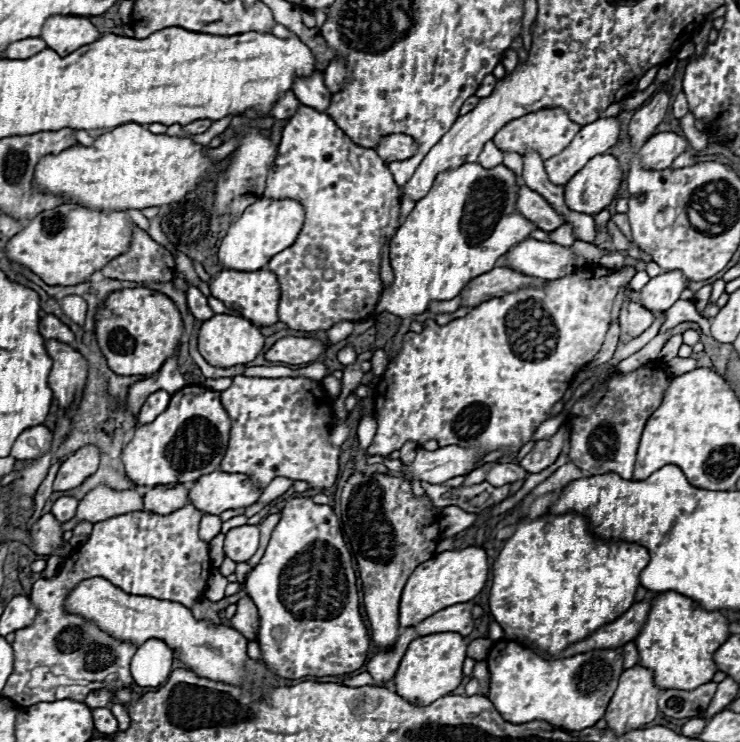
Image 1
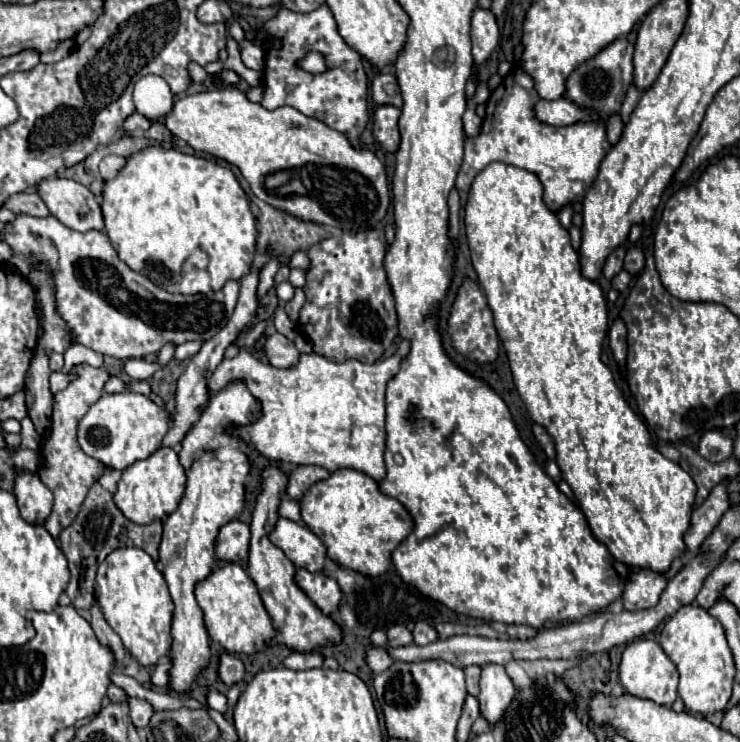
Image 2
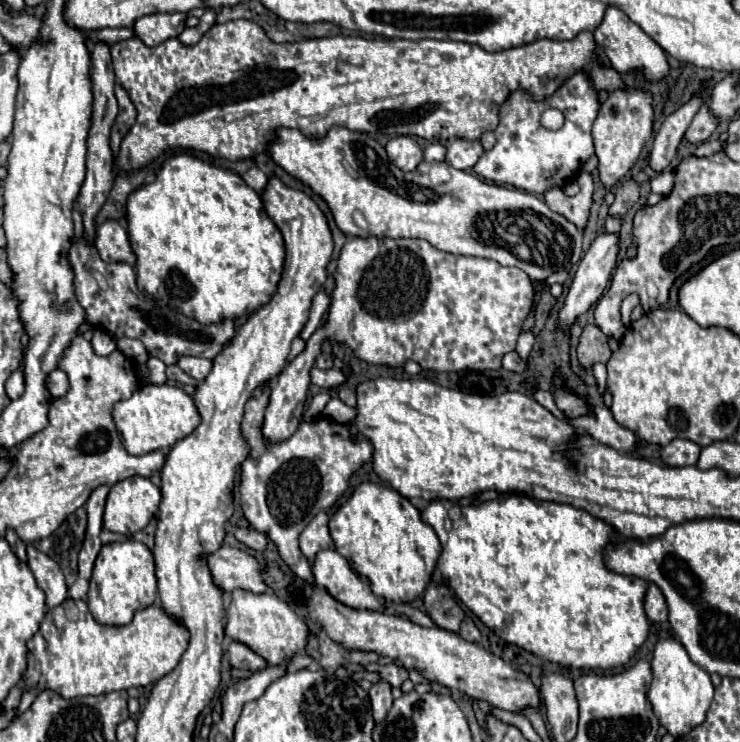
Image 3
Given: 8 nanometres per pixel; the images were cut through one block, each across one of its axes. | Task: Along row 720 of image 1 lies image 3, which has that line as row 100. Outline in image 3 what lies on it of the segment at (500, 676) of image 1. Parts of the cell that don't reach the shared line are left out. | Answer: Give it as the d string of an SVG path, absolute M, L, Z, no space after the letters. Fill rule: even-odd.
M574 74L544 102L536 102L522 90L516 90L500 108L500 126L494 132L496 146L480 156L474 170L494 184L512 186L538 196L548 188L564 186L574 178L572 174L580 170L582 162L594 154L590 130L596 114L598 94L584 74ZM546 108L558 108L564 114L564 126L560 130L552 132L540 124L540 116Z

